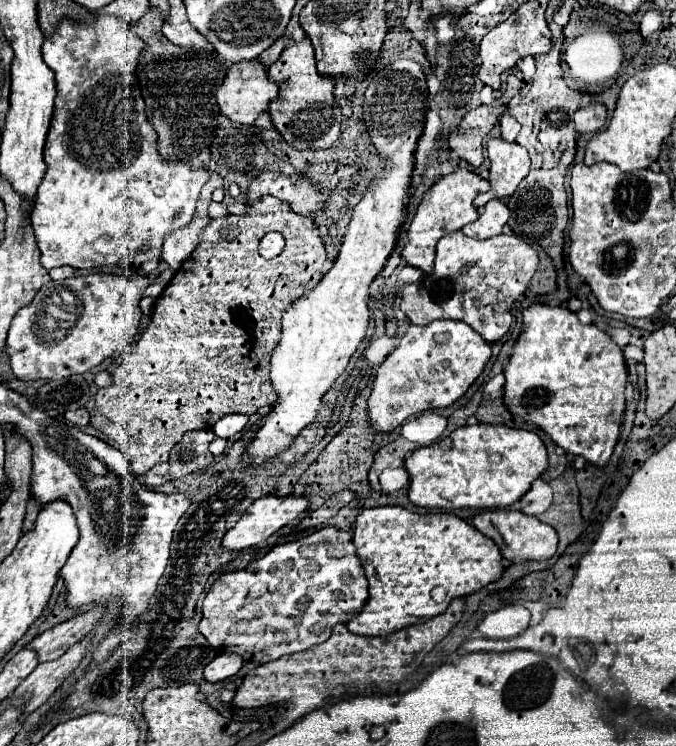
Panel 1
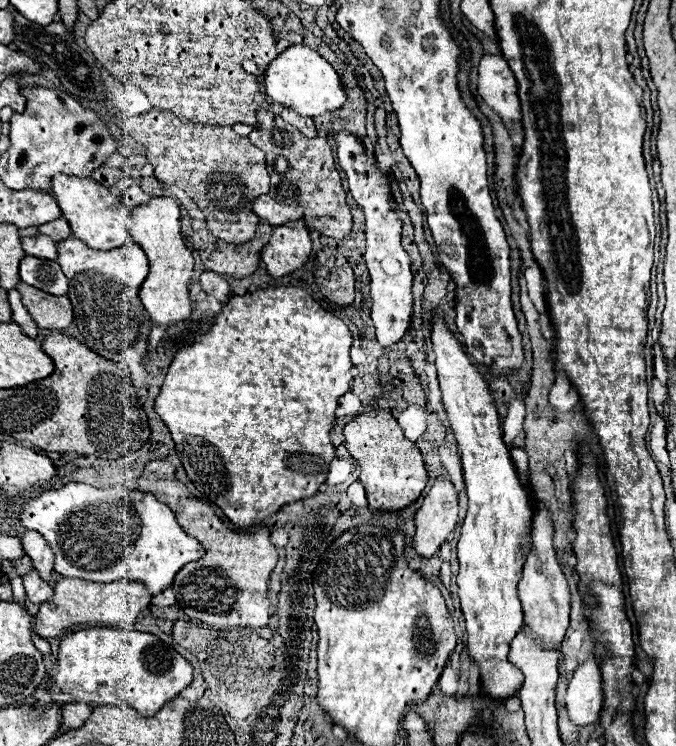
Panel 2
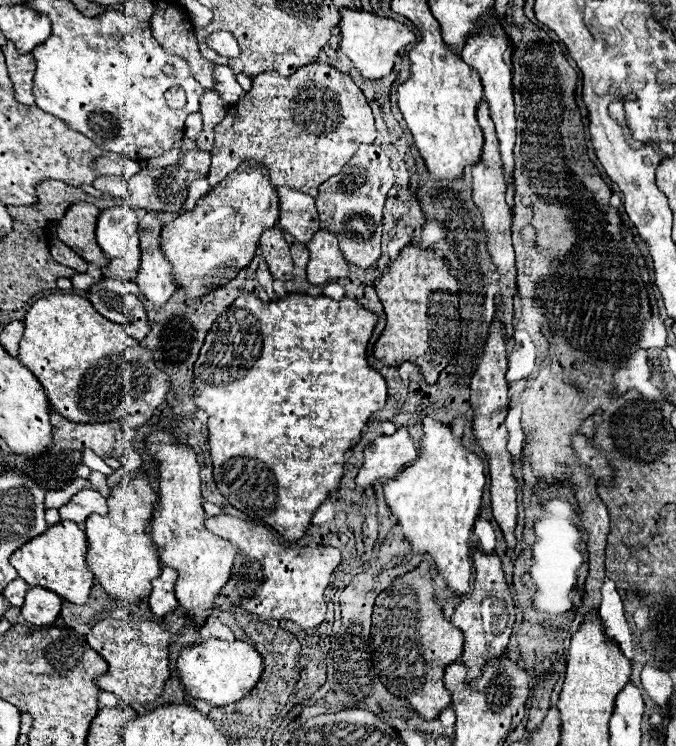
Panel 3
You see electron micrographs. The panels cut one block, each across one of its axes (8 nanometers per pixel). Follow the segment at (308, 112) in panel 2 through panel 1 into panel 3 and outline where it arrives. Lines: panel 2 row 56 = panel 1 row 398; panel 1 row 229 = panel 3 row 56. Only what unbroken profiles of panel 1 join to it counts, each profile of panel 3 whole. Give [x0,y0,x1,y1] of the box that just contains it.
[340,10,418,80]

